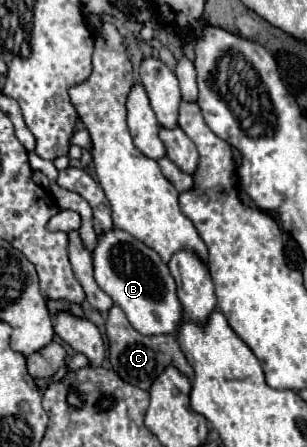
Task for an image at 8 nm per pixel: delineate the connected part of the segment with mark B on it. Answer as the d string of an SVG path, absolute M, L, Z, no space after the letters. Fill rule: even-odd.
M115 228L103 234L101 238L97 238L93 264L95 264L97 284L125 312L127 320L139 334L145 334L145 336L173 334L175 336L179 332L179 326L183 320L183 308L177 298L177 284L167 264L161 260L161 256L153 248L135 240L131 234Z

